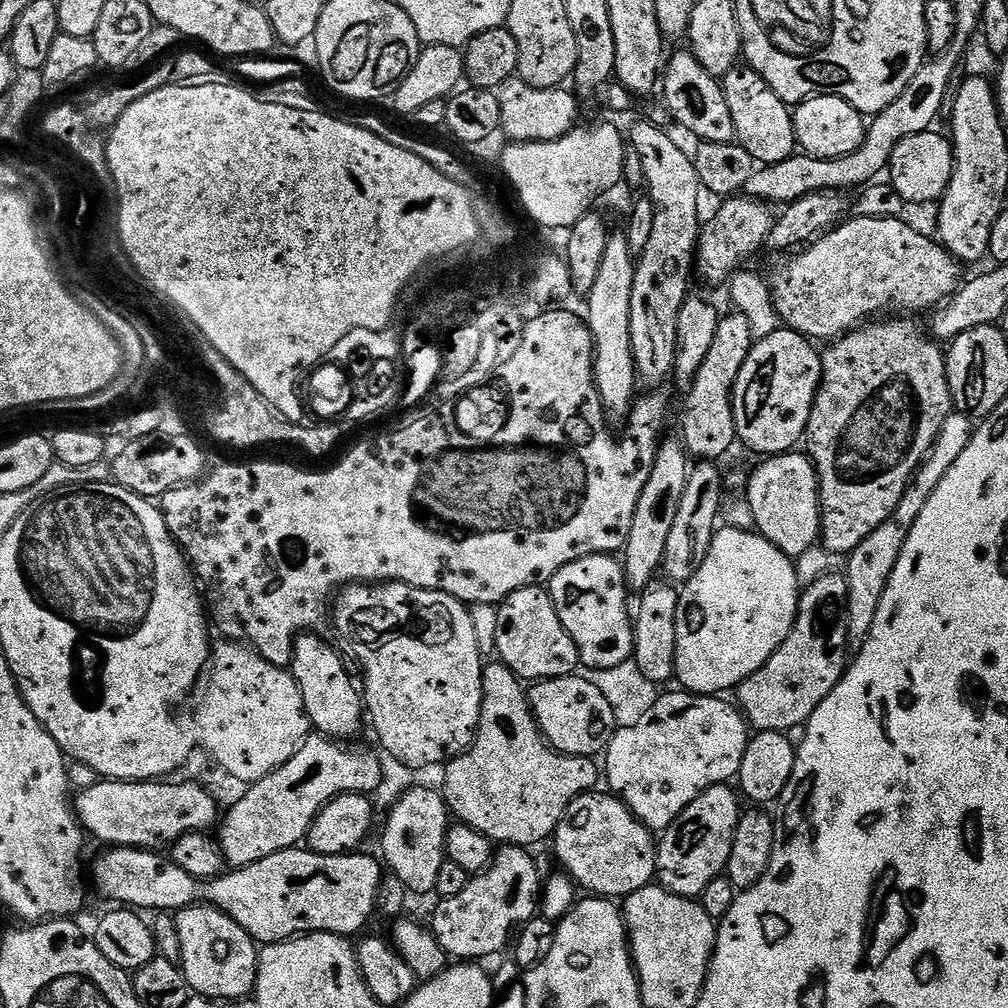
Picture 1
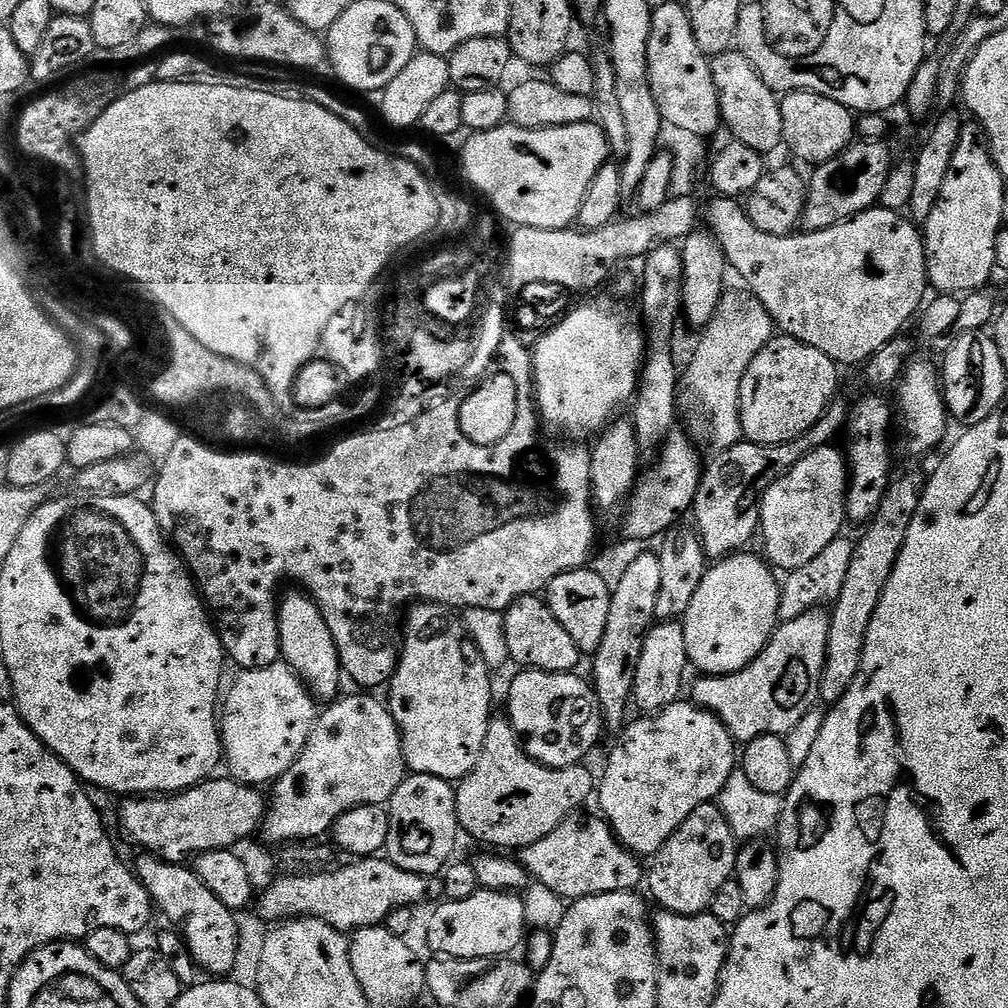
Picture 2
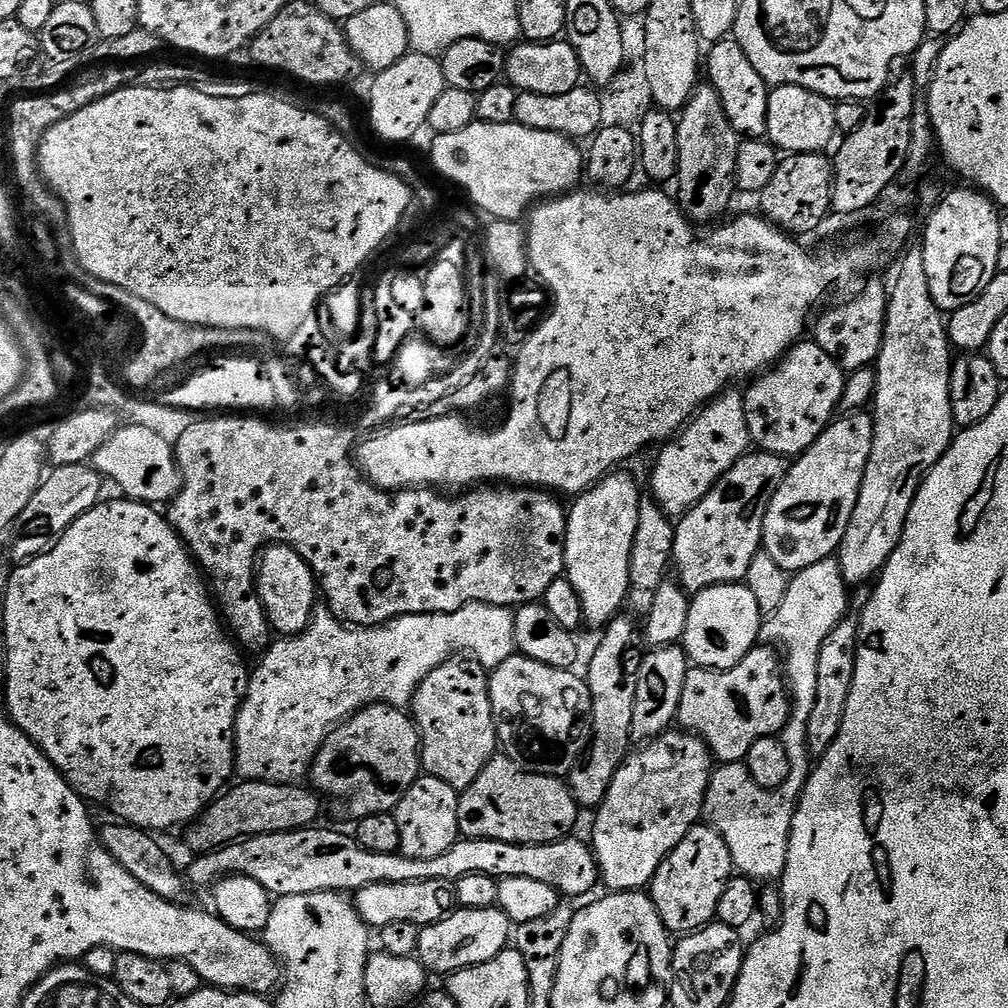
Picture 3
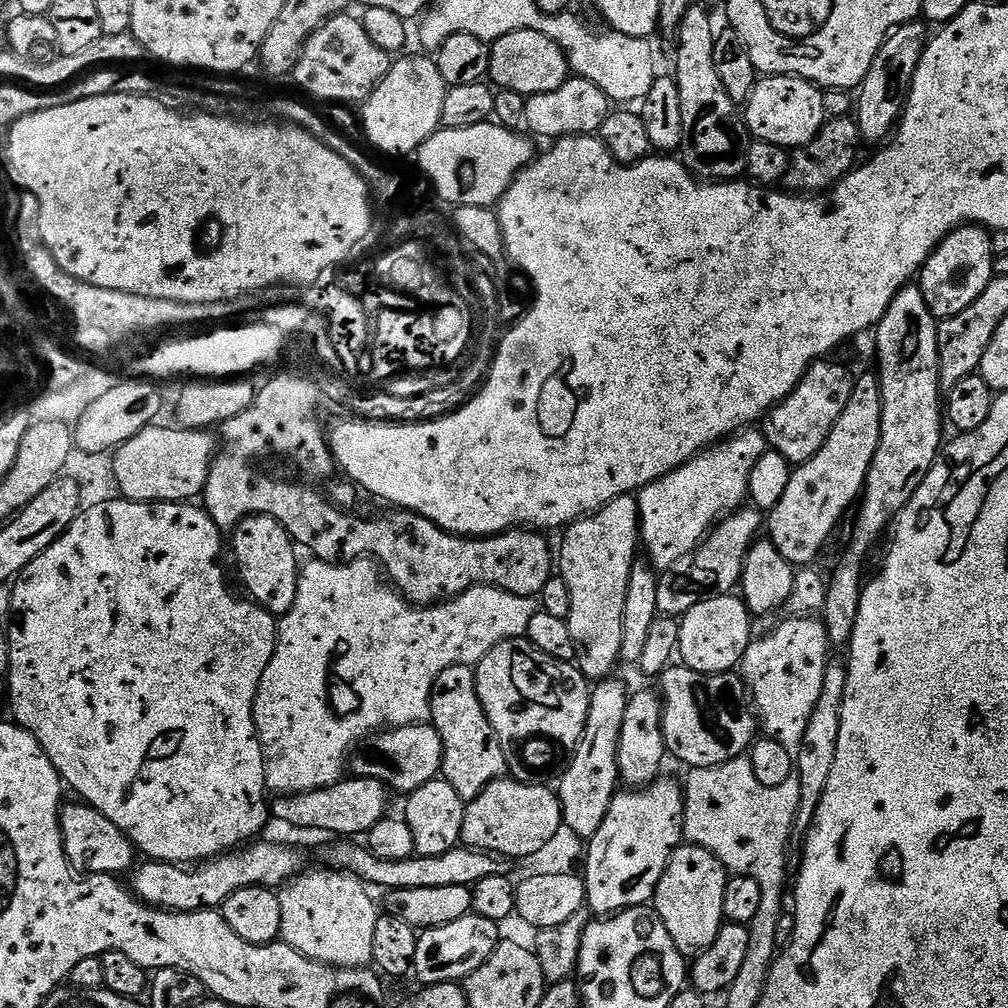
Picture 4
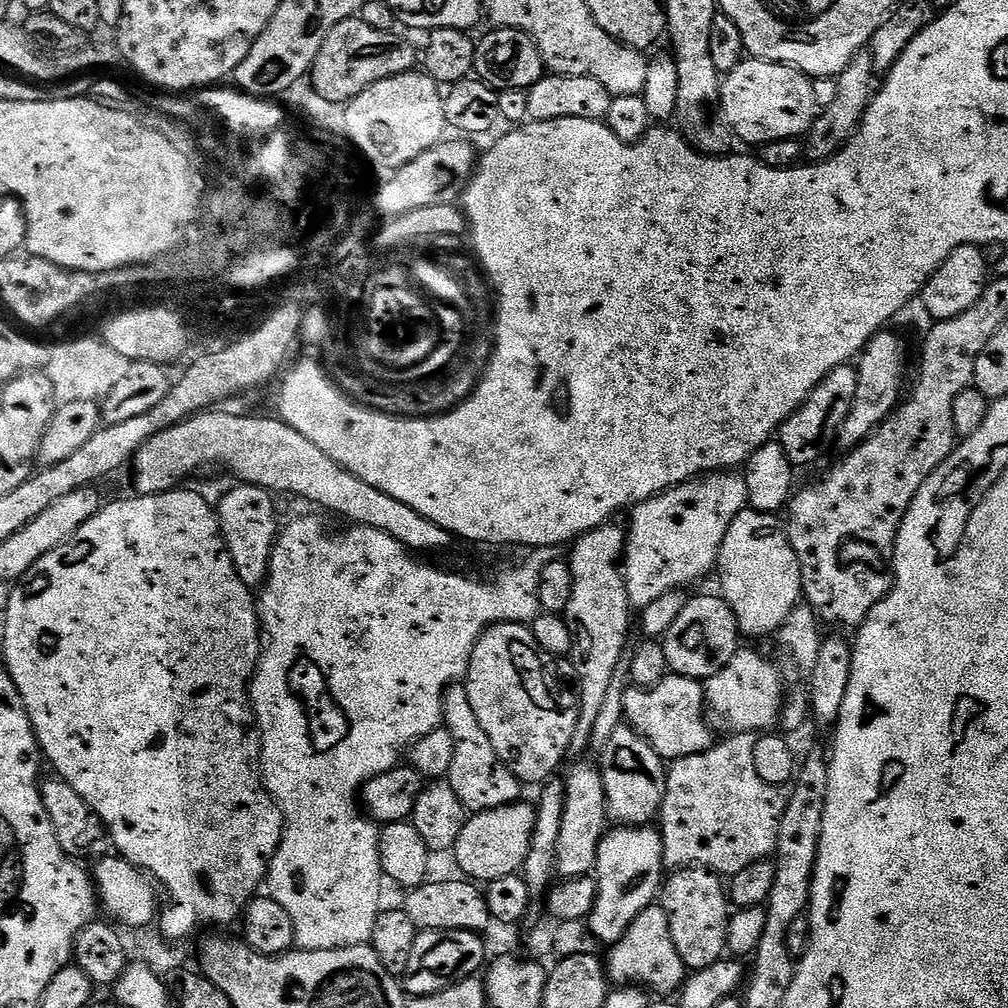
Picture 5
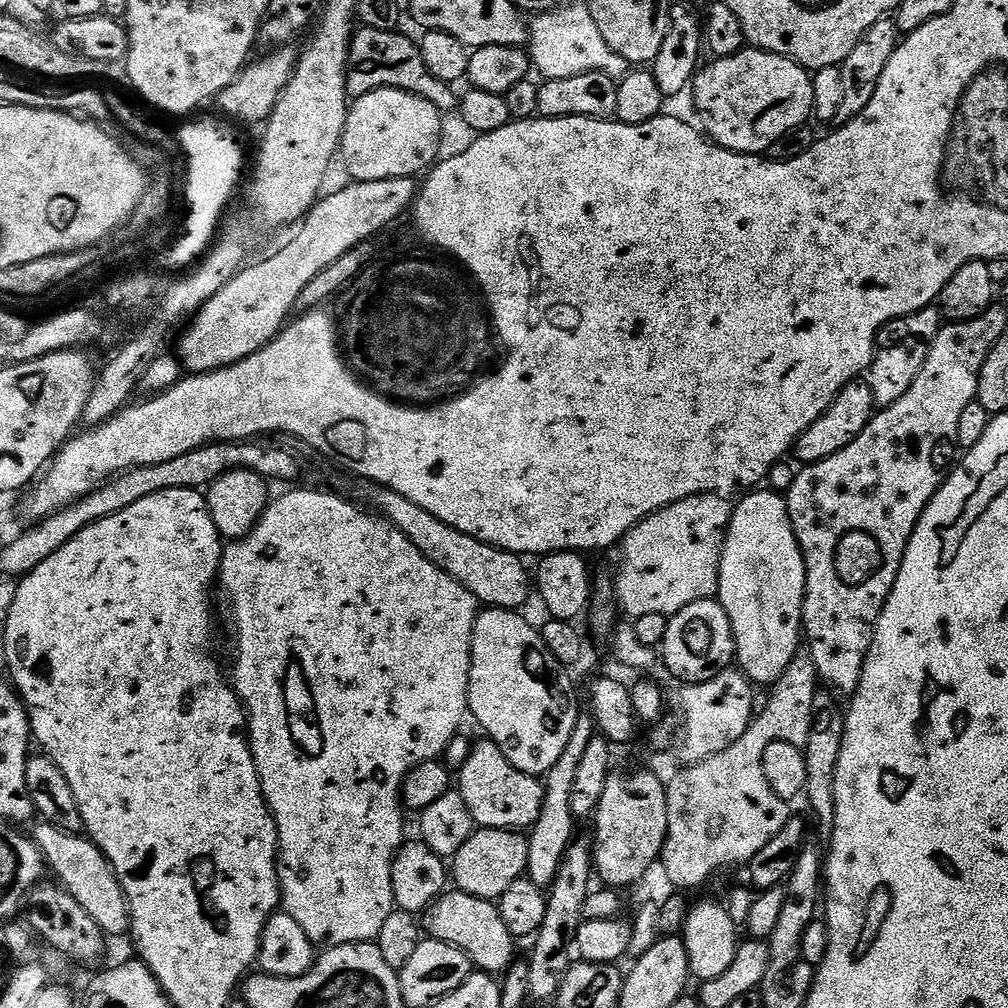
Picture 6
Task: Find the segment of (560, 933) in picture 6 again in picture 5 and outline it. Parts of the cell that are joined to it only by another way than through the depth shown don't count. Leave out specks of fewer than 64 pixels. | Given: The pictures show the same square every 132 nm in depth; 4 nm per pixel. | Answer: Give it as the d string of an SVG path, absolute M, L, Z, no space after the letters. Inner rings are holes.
M584 762L574 763L576 765L569 770L564 782L565 810L561 833L558 834L555 864L555 871L561 872L564 880L576 880L580 876L592 876L595 873L598 846L610 824L604 777L595 763L580 763Z

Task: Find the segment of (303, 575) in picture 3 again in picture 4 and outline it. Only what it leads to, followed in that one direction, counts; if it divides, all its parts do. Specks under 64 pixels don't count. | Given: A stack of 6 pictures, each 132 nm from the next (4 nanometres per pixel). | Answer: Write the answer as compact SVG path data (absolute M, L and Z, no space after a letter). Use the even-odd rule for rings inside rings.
M247 516L231 533L230 552L236 555L240 580L248 587L247 595L277 618L283 618L294 606L298 594L301 561L296 561L297 545L291 534L269 516Z

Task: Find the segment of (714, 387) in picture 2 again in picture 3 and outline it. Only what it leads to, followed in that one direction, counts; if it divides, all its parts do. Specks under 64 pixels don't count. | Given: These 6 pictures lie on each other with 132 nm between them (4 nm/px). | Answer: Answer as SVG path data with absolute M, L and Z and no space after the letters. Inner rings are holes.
M725 390L710 404L704 405L675 438L659 449L660 457L652 468L651 499L659 504L665 514L679 518L686 513L753 447L752 435L746 422L744 392Z

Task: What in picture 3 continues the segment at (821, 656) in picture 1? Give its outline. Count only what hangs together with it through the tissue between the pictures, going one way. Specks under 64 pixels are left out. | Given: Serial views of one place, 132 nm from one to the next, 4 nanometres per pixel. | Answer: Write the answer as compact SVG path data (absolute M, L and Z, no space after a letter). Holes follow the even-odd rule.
M757 646L738 666L721 672L716 668L689 667L676 720L683 731L704 741L720 764L738 764L747 761L750 746L754 746L758 738L783 733L792 715L779 651L772 646Z

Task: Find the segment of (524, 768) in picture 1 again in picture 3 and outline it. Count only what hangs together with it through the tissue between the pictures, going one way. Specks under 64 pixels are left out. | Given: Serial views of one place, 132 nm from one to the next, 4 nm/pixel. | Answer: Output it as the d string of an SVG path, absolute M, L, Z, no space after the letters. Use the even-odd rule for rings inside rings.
M493 758L459 798L460 836L469 840L545 844L565 839L576 824L578 805L563 779L524 772L507 758Z

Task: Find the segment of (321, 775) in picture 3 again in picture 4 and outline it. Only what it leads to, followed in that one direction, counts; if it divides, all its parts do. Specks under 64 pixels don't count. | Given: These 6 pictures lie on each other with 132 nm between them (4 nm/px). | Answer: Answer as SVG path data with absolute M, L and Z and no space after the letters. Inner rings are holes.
M428 722L392 726L381 730L369 736L359 752L360 756L351 757L351 771L353 768L356 771L353 773L360 778L381 780L393 793L411 794L418 791L422 786L426 786L426 782L441 775L444 762L442 738Z

